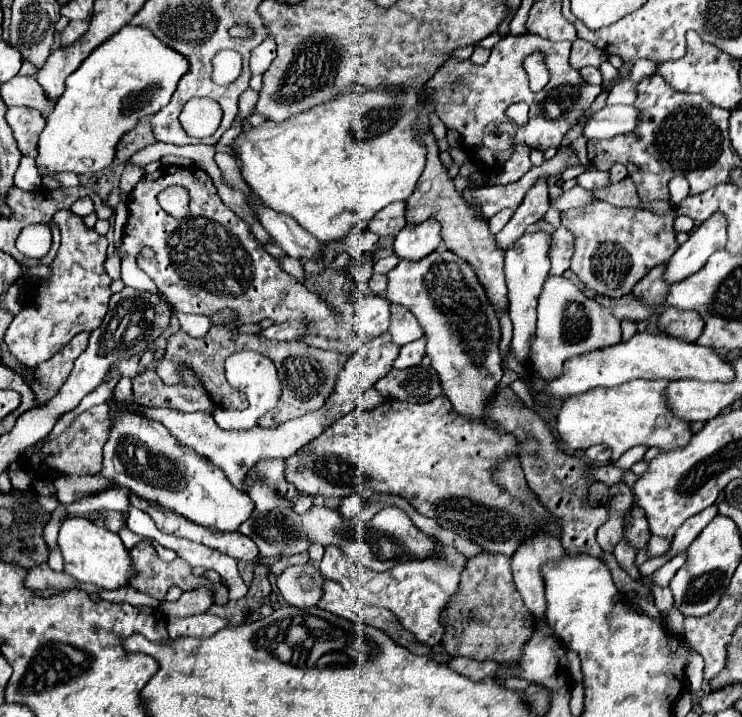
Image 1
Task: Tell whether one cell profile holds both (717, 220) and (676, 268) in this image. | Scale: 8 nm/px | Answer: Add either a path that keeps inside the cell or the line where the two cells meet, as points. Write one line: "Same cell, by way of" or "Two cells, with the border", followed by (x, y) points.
Same cell, by way of (687, 265)

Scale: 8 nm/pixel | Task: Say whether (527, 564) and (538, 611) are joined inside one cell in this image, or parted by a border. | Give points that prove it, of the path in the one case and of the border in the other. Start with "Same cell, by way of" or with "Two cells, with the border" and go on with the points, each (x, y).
Same cell, by way of (538, 609)

